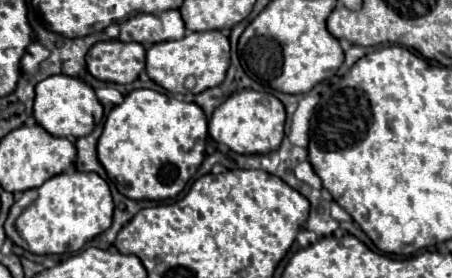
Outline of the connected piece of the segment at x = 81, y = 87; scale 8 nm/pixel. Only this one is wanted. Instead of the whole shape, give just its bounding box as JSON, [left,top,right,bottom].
[34,74,104,138]

